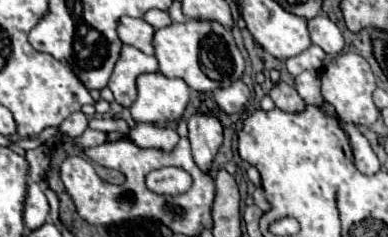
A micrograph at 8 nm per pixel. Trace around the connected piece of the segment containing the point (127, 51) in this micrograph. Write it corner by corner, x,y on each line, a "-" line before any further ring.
123,45
119,63
115,63
115,71
109,79
109,89
113,91
115,101
123,107
131,107
131,103
137,99
135,79
137,75
149,71
157,71
157,59
153,55
141,53
131,45

